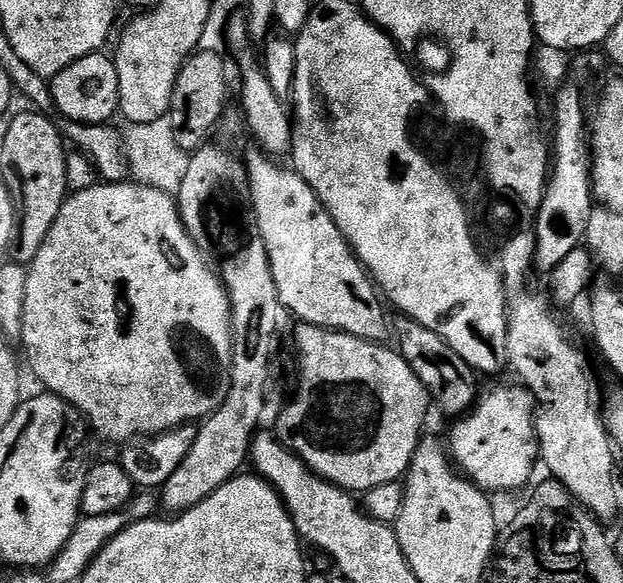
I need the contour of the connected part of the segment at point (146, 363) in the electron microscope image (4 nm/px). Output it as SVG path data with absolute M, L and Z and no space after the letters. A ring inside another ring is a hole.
M105 182L94 183L92 188L82 192L74 192L66 199L64 206L59 210L59 218L51 226L43 246L39 246L39 254L35 254L32 264L27 268L27 294L25 295L25 305L23 306L23 334L20 343L25 344L25 356L29 359L29 368L37 375L37 380L42 384L46 393L63 398L67 403L73 405L82 417L102 436L105 440L114 440L115 443L124 445L126 442L136 441L138 438L156 438L164 433L180 429L181 424L188 420L204 421L210 416L214 416L223 406L223 402L229 396L229 381L231 379L231 357L233 355L233 326L231 323L231 312L227 307L227 289L221 283L220 275L216 271L209 269L209 264L205 261L203 253L197 249L194 237L185 229L181 222L181 210L177 207L177 201L170 193L160 192L154 188L146 188L144 184L136 182L122 182L119 184L110 184Z

